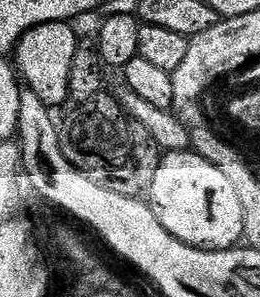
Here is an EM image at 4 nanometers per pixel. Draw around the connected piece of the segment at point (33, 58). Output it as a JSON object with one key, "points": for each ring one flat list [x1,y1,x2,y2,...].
{"points":[[65,20,44,22,32,30,28,30,18,40,16,49,16,72,21,83,32,89,36,98,45,102,47,108,57,110,65,100,71,99,70,79,72,78,72,58,76,58,76,50,80,39,74,33,73,23]]}

